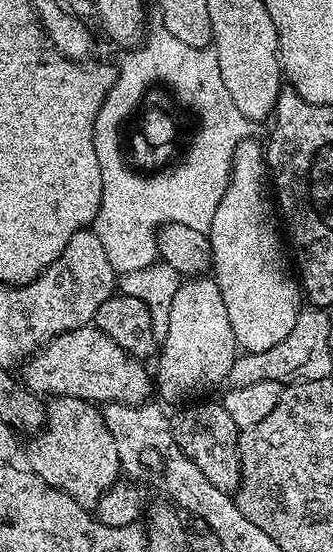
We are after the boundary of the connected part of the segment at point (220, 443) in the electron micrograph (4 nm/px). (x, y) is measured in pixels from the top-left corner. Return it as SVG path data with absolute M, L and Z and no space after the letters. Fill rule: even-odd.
M191 402L178 409L180 412L171 420L173 438L177 442L177 446L181 446L184 457L194 467L199 468L201 474L205 474L205 478L209 478L209 482L213 482L213 486L224 490L238 489L239 479L241 478L241 462L239 461L239 433L241 429L233 422L233 418L229 418L229 414L223 409L222 403L199 403L203 402Z

